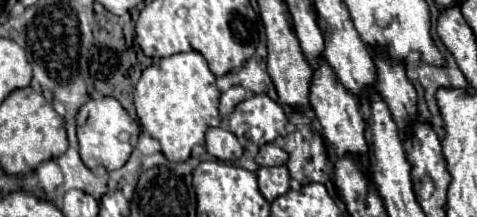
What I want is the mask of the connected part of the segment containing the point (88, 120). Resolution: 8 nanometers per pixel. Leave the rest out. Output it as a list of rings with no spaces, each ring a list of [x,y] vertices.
[[[96,98],[84,104],[78,112],[78,140],[80,140],[80,156],[84,164],[104,170],[118,170],[130,158],[130,152],[136,146],[140,134],[140,126],[130,118],[130,114],[120,106],[114,98]]]

